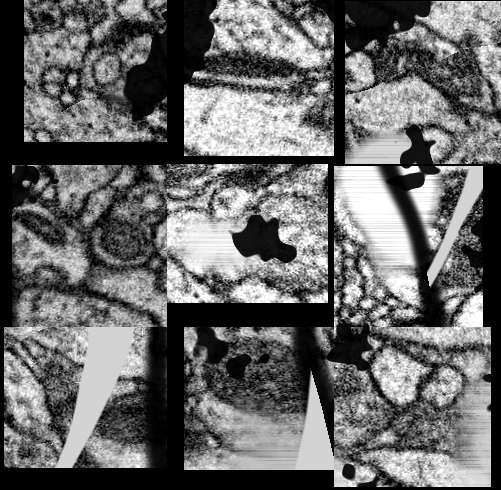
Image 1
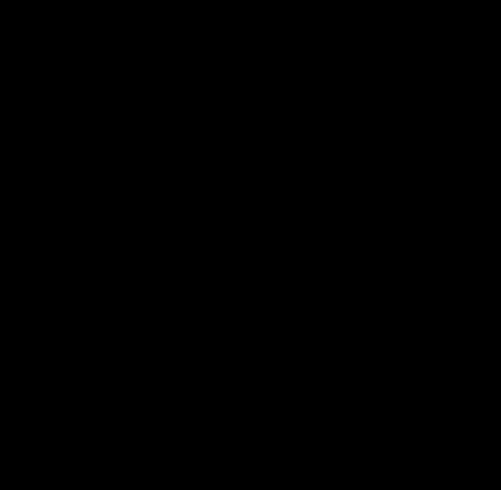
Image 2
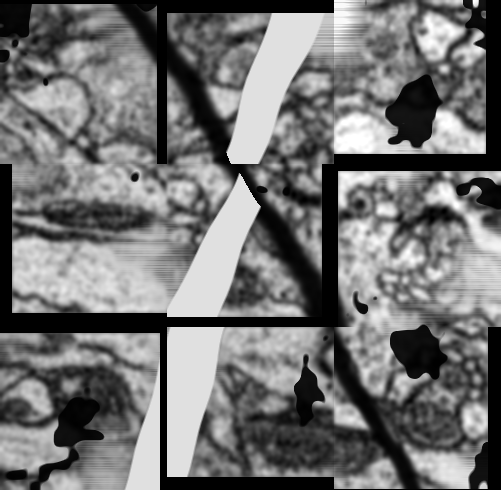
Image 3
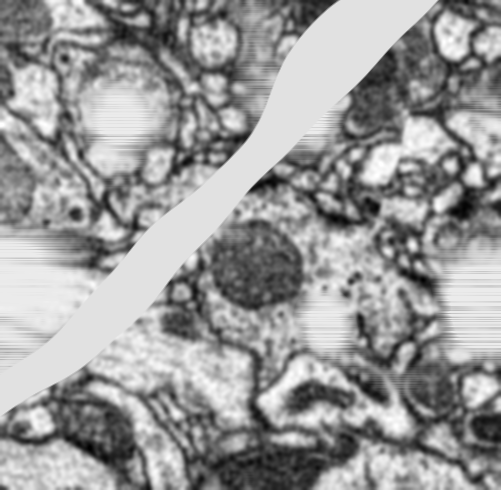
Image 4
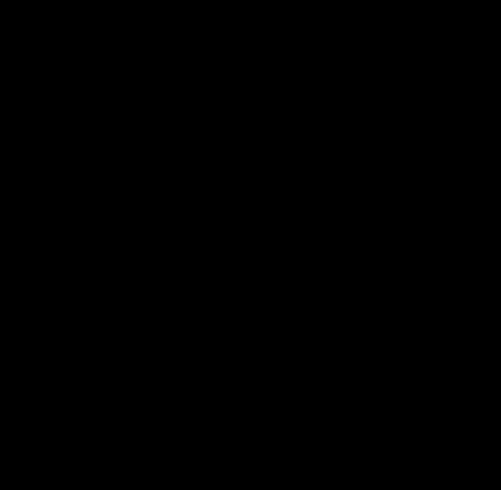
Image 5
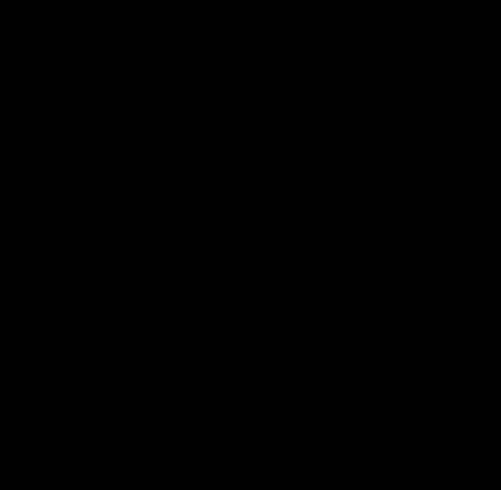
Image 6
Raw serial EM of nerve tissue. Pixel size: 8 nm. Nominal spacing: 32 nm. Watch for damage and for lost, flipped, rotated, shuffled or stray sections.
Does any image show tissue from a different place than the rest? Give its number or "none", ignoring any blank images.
none

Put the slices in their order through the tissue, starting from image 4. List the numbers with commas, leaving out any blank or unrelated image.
4, 1, 3

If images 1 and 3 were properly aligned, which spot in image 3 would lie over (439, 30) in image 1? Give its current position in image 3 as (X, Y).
(125, 355)

